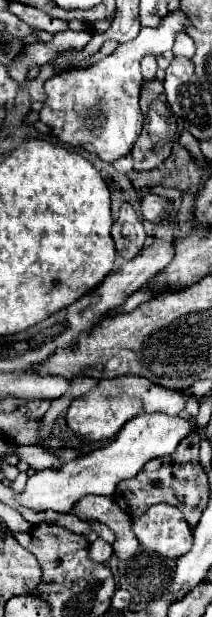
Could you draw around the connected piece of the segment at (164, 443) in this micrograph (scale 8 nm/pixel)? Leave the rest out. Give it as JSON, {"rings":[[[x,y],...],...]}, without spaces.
{"rings":[[[140,414],[134,420],[130,420],[120,432],[118,440],[114,438],[106,446],[92,450],[86,456],[80,456],[76,460],[64,462],[60,468],[52,470],[40,470],[34,476],[28,478],[28,484],[24,492],[20,494],[20,506],[30,508],[34,512],[54,510],[54,512],[72,512],[74,504],[88,496],[88,494],[100,494],[100,496],[112,496],[116,484],[126,478],[134,478],[142,466],[152,458],[168,456],[176,450],[178,442],[186,438],[196,422],[190,418],[180,416],[162,416],[162,414]]]}

